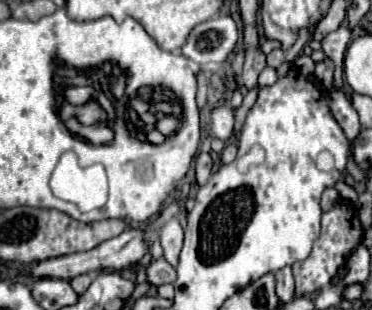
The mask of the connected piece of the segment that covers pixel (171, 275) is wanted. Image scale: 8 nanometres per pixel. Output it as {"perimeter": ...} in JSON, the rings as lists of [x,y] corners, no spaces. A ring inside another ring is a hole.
{"perimeter":[[[159,258],[155,262],[149,264],[147,268],[147,278],[153,286],[161,286],[161,284],[173,284],[175,282],[175,268],[165,260]]]}

